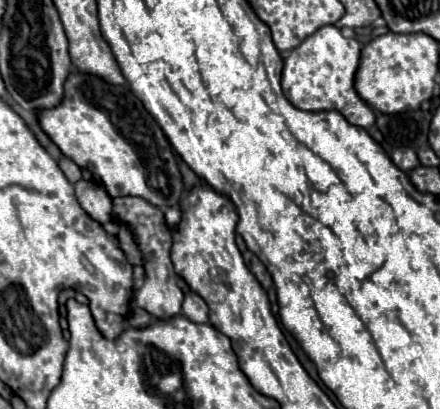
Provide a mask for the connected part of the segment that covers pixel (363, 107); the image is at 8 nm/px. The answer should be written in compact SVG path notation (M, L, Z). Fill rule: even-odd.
M322 26L314 34L302 40L298 48L284 58L282 68L282 90L284 96L300 110L320 112L338 110L346 120L360 128L370 128L374 124L372 108L356 94L354 74L360 64L360 44L356 38L344 38L336 26Z

